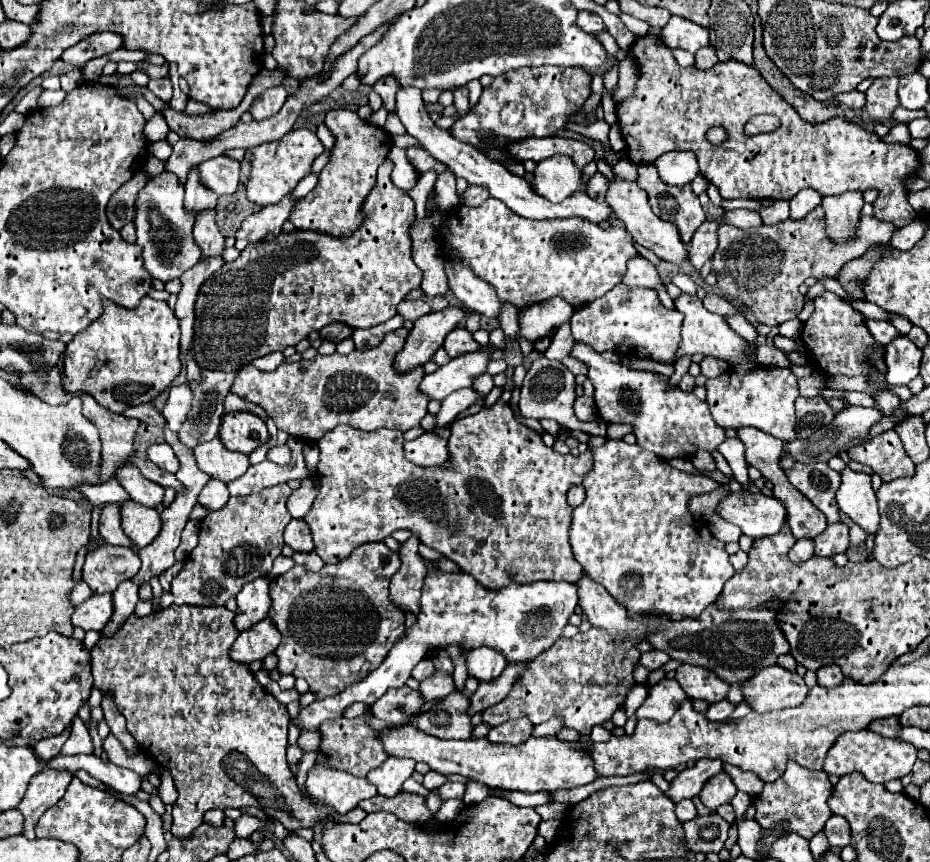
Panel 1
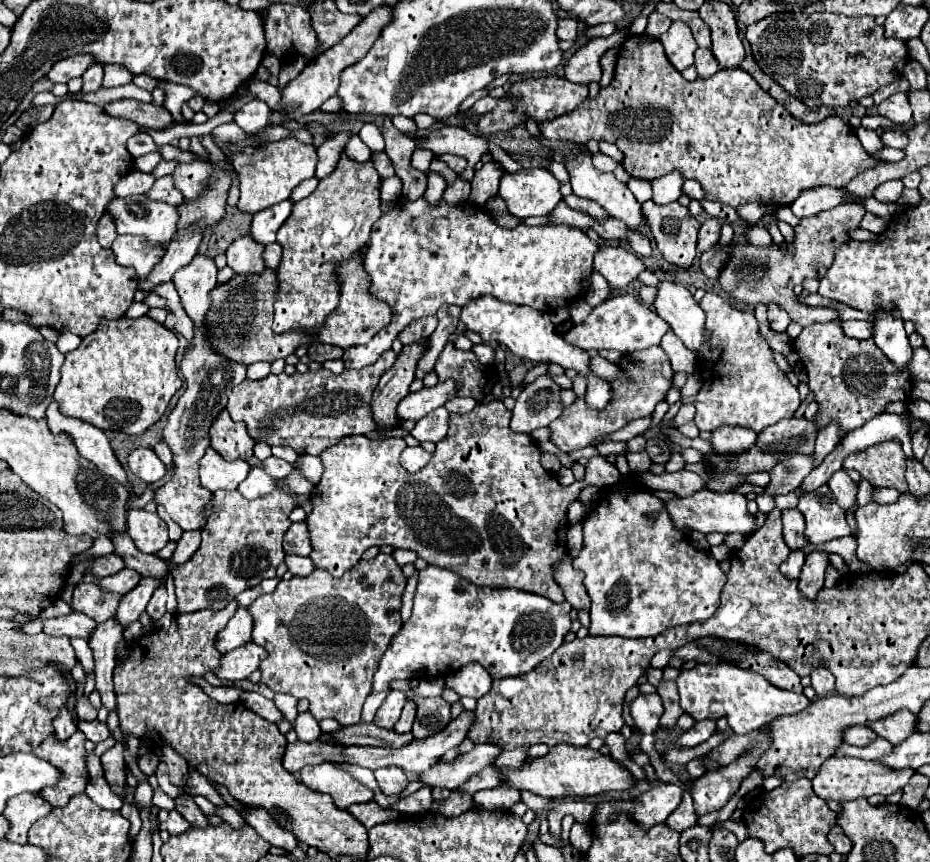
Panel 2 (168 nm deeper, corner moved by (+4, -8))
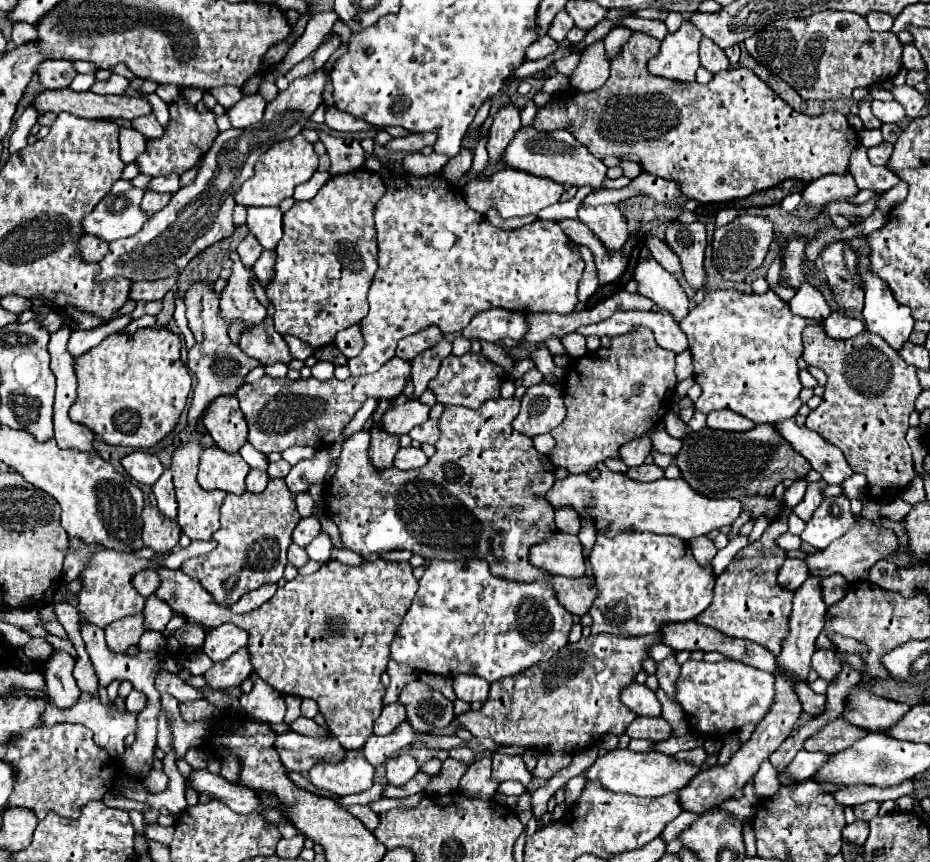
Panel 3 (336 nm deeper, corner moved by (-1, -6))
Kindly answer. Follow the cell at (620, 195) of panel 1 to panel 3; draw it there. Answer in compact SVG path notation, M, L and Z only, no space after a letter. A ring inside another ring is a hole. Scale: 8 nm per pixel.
M522 126L522 130L516 132L512 142L506 146L502 164L506 164L512 170L522 170L532 176L548 178L560 184L570 184L570 186L586 186L590 184L594 190L602 188L602 180L606 178L606 166L602 160L594 158L586 146L578 144L568 130L554 130L554 132L540 132L534 126Z

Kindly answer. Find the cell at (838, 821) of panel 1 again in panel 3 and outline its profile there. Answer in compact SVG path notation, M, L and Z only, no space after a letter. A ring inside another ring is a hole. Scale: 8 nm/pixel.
M856 820L854 824L844 826L844 830L842 830L842 838L848 840L848 842L854 842L854 844L864 844L866 838L868 838L868 822L864 822L864 820Z

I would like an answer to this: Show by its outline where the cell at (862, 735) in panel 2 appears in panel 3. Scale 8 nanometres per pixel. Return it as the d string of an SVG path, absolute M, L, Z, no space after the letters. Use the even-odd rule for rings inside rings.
M842 716L834 722L820 728L816 734L812 734L804 742L804 750L808 752L824 752L824 754L836 754L840 750L846 750L860 738L864 738L868 732L846 722Z

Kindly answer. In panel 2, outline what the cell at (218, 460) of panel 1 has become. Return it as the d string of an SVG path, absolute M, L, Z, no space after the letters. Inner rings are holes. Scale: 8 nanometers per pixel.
M207 448L205 456L199 460L199 476L201 484L209 492L217 490L235 490L239 482L249 474L249 464L243 460L227 462L223 456L219 456L213 448Z

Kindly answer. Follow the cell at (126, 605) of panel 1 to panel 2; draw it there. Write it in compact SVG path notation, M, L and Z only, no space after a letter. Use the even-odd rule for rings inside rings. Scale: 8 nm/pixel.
M111 618L103 624L97 624L89 646L95 656L95 684L101 694L103 706L111 712L117 708L117 698L113 692L113 668L117 660L117 644L123 640L123 628L119 628L119 620Z

